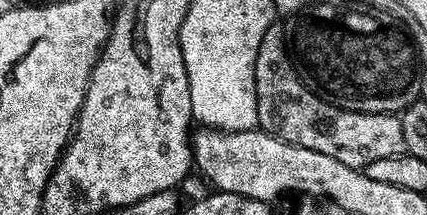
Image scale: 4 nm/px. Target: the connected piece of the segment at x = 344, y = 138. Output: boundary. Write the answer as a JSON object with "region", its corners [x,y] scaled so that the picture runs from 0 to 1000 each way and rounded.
{"region":[[[642,107],[630,140],[616,163],[616,200],[607,200],[607,256],[597,256],[597,442],[602,447],[602,577],[618,614],[630,619],[637,637],[651,637],[658,656],[670,656],[700,684],[719,684],[728,702],[747,702],[747,721],[775,721],[775,740],[794,740],[794,758],[813,758],[813,777],[824,786],[852,791],[857,767],[878,758],[878,740],[916,740],[916,721],[934,721],[948,707],[948,651],[944,647],[944,591],[939,549],[927,526],[843,526],[820,507],[796,507],[778,465],[763,460],[749,428],[735,423],[710,372],[696,330],[693,302],[677,242],[672,205],[672,153],[665,130],[656,135],[656,112]]]}

